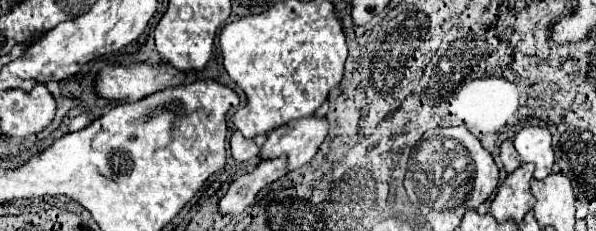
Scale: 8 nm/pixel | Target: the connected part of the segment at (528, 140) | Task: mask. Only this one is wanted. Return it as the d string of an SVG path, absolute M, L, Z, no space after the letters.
M524 126L514 136L514 148L520 154L522 162L534 162L534 178L542 180L554 166L552 134L546 126Z

